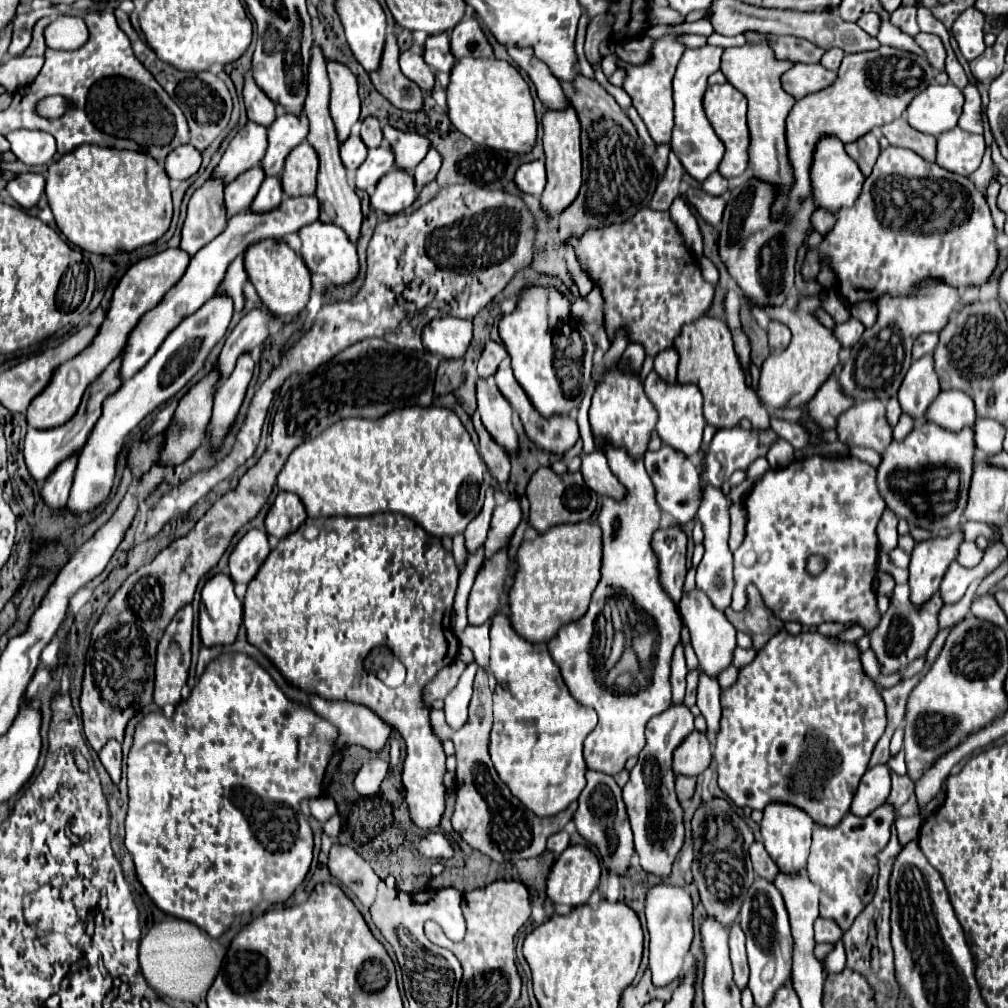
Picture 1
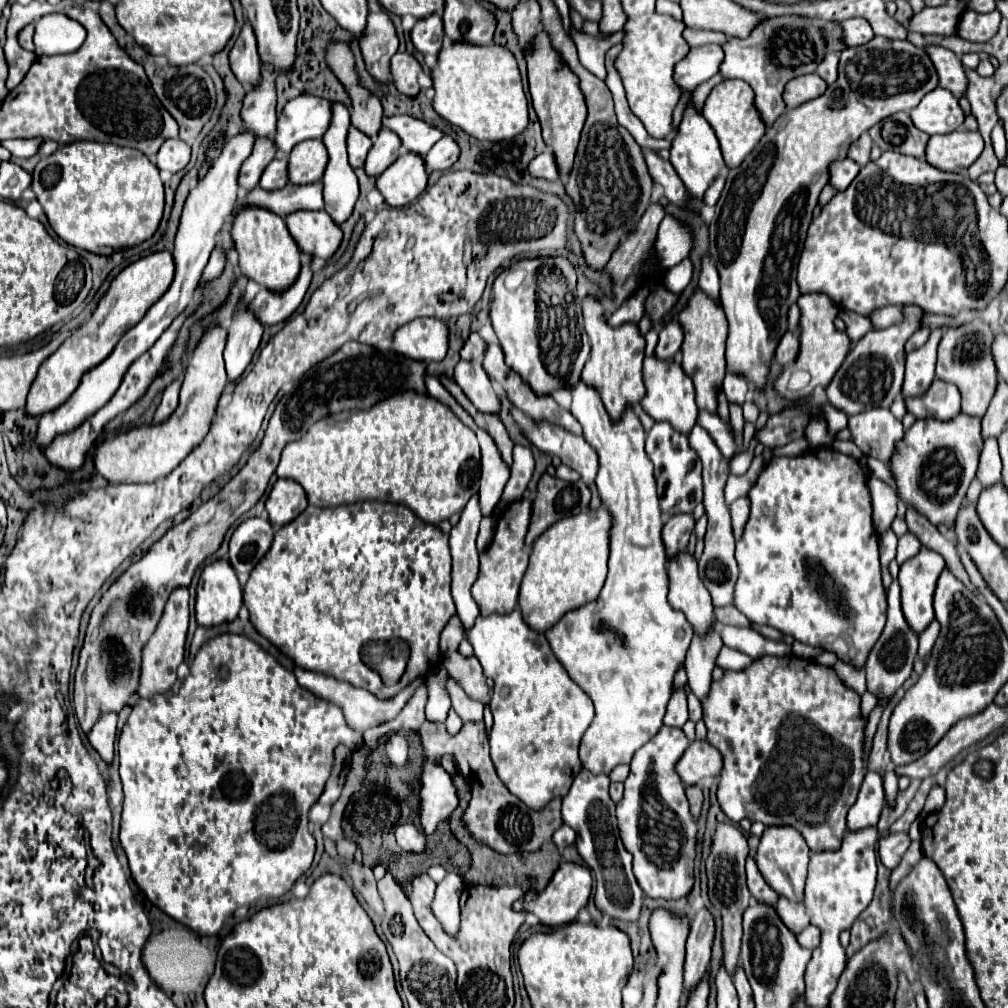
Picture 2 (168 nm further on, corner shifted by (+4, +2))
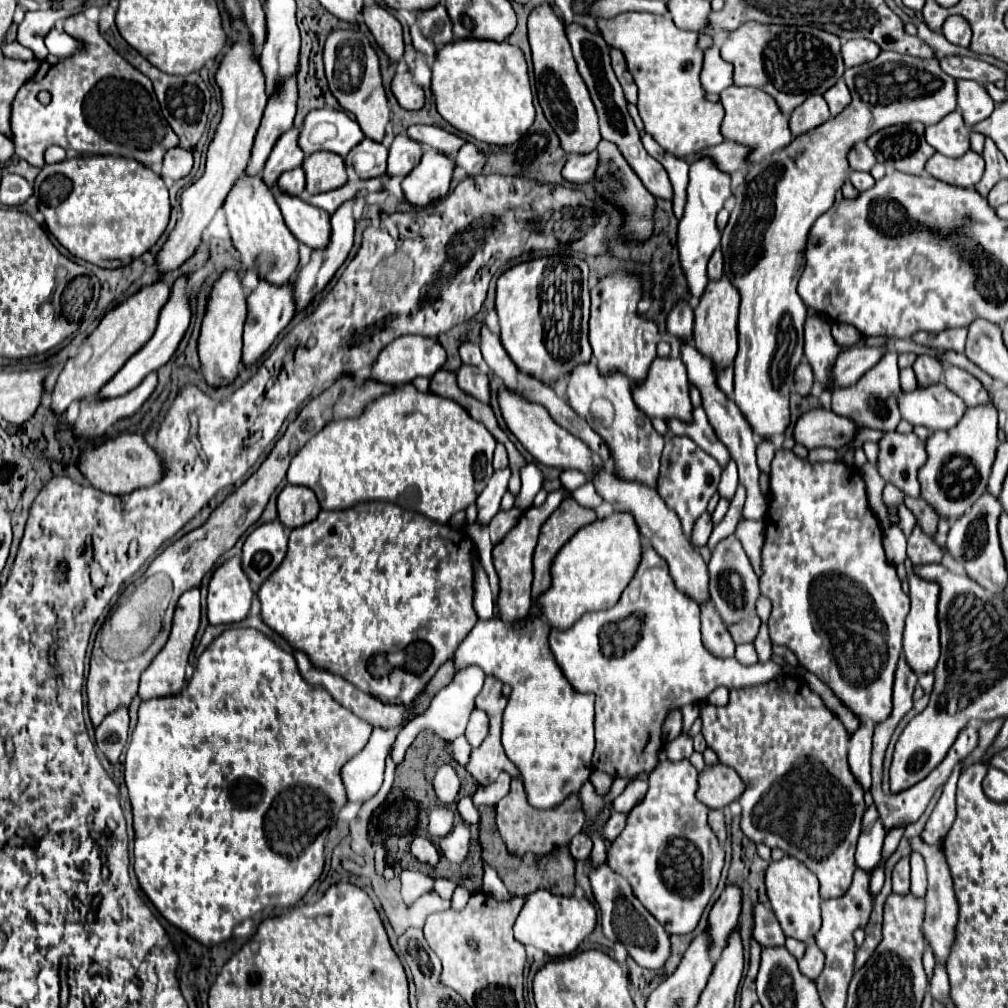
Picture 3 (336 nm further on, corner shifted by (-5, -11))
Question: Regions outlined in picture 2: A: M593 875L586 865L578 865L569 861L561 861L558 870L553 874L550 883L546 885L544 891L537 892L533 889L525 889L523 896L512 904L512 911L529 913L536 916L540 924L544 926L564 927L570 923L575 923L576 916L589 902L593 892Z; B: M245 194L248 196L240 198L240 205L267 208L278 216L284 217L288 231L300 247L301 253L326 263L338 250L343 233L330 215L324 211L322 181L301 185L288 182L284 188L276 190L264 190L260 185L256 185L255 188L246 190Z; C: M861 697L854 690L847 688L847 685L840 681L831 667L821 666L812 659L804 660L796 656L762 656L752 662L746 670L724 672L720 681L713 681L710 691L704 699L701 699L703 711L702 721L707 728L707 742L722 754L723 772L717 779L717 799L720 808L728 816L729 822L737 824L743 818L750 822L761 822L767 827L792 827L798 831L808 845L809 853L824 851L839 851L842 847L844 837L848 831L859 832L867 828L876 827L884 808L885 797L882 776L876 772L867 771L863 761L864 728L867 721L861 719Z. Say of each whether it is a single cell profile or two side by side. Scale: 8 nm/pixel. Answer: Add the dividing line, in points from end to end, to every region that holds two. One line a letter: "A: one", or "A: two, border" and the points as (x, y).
A: one
B: two, border (323, 209), (299, 208), (282, 216)
C: two, border (866, 770), (855, 802), (846, 814), (848, 830)

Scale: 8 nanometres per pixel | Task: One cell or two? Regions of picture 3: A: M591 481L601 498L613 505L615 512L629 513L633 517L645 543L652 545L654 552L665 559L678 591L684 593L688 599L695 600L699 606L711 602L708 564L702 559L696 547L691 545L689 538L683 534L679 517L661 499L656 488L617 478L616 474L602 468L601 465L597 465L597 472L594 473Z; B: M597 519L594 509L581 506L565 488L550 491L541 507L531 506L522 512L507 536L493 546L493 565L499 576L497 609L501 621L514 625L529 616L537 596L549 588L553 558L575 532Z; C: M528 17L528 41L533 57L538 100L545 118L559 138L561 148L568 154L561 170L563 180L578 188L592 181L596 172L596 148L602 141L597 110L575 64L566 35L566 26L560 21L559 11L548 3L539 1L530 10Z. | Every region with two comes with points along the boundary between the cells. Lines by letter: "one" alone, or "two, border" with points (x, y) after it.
A: one
B: two, border (569, 496), (567, 495), (559, 503), (540, 526), (532, 561), (531, 598), (534, 601)
C: two, border (595, 150), (585, 154), (568, 154)

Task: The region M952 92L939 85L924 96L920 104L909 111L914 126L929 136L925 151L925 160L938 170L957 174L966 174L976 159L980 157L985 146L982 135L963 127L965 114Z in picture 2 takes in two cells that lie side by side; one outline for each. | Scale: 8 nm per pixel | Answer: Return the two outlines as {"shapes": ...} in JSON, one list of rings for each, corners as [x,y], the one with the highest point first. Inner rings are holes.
{"shapes":[[[[939,85],[909,111],[914,126],[929,137],[963,130],[965,114],[952,92]]],[[[959,129],[944,135],[929,137],[925,160],[938,170],[966,174],[980,157],[985,142],[978,131]]]]}

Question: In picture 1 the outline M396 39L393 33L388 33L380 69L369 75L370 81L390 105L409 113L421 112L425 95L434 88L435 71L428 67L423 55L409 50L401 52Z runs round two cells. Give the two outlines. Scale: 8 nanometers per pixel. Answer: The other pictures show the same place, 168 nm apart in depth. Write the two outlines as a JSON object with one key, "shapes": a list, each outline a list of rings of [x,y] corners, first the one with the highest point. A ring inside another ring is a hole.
{"shapes":[[[[388,33],[380,69],[369,75],[370,81],[390,105],[409,113],[421,112],[426,94],[400,69],[401,50],[396,39],[393,33]]],[[[403,51],[399,57],[399,66],[404,73],[404,76],[416,82],[420,86],[423,93],[429,94],[433,90],[435,82],[435,71],[428,67],[428,63],[419,53],[412,51]]]]}

